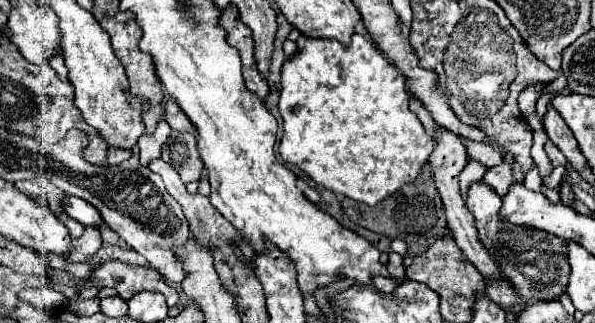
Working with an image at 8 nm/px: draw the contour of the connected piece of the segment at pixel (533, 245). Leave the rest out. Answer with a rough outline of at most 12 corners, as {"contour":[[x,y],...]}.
{"contour":[[469,185],[479,239],[531,305],[567,289],[565,241],[499,223],[501,197]]}

